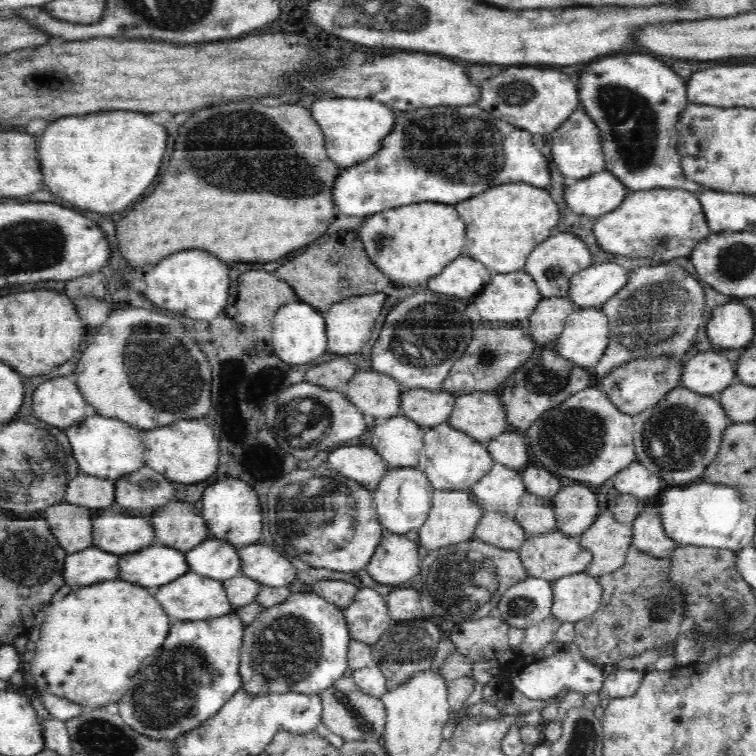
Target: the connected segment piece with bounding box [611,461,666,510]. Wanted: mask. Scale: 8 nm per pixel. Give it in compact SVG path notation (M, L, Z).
M638 461L630 463L622 471L611 476L611 481L621 495L632 495L636 498L637 502L640 502L640 510L645 508L648 498L656 496L666 487L662 486L664 481L656 473Z

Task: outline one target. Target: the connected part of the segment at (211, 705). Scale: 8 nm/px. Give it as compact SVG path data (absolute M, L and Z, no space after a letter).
M234 613L213 617L211 620L172 622L166 644L158 652L148 656L148 660L144 660L138 674L132 678L126 696L117 703L122 720L132 730L154 740L175 741L185 732L198 728L241 690L243 681L239 666L245 628L246 625Z

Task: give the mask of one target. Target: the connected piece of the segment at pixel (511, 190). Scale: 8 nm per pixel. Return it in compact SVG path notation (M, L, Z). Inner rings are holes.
M510 182L489 188L455 205L467 225L464 253L475 257L495 273L512 273L525 268L533 248L554 233L560 212L548 191L524 182Z

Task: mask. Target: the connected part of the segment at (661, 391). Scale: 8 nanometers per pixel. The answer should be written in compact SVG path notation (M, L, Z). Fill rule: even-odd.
M656 355L656 360L640 360L640 364L623 364L614 368L610 376L604 376L600 382L600 390L617 406L624 414L637 416L641 411L654 406L671 390L680 386L682 369L680 358L664 358L664 355Z

